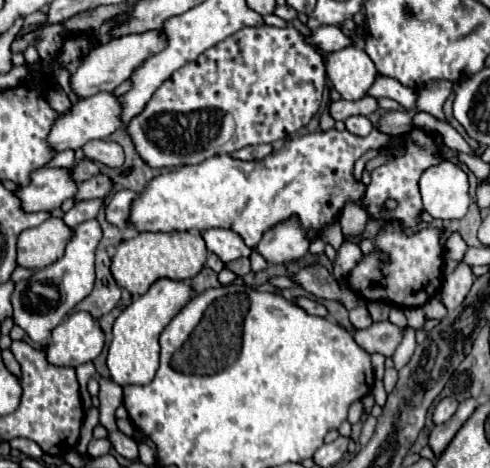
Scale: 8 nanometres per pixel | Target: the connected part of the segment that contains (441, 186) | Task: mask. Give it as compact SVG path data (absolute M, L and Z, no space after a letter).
M440 160L438 164L424 170L418 186L424 210L432 218L452 220L462 218L468 212L468 176L458 164Z

